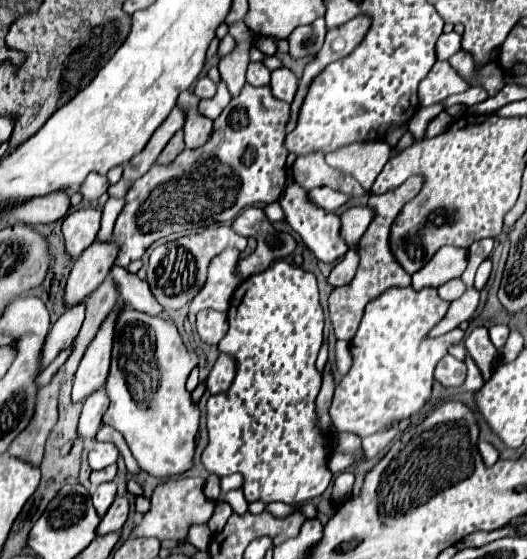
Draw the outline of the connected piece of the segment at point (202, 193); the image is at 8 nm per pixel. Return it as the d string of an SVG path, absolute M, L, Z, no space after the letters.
M245 84L241 94L233 98L223 114L215 120L215 132L211 140L197 148L185 148L171 164L159 166L155 164L145 176L135 180L131 190L125 196L125 208L119 214L113 230L113 240L119 244L119 256L115 260L117 266L127 268L133 260L139 260L145 250L163 236L183 230L197 230L211 222L233 222L239 212L247 206L263 206L273 204L281 198L285 188L285 126L289 122L289 104L273 98L269 86L255 88Z

